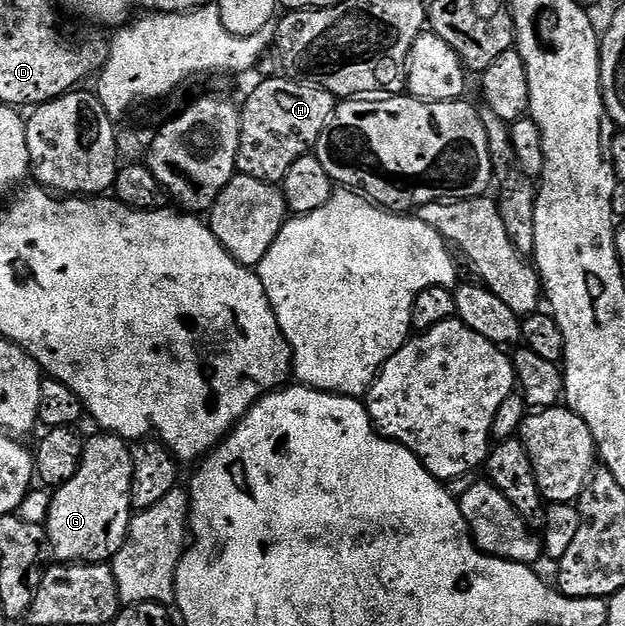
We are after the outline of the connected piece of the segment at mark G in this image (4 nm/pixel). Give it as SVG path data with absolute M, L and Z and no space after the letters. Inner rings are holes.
M97 432L97 435L86 441L83 460L79 464L79 472L67 480L67 484L56 487L52 491L53 503L49 509L49 519L45 521L45 531L49 534L49 549L52 557L61 564L84 564L86 562L108 563L123 548L125 537L129 531L129 519L133 517L133 501L131 500L130 443L117 434Z

